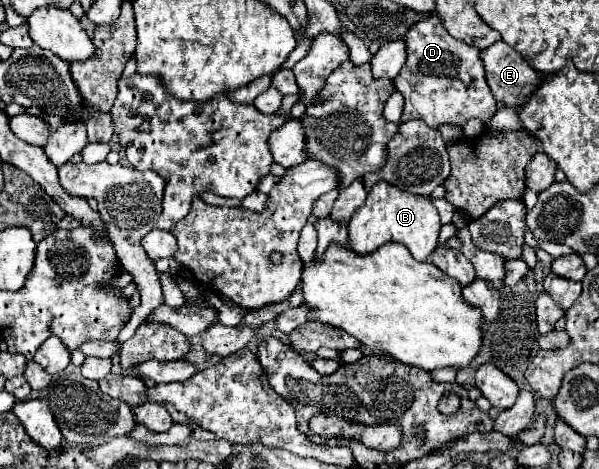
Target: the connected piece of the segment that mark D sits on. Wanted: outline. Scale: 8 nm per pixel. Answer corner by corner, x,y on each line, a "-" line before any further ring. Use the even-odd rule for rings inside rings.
428,16
426,20
414,24
404,40
408,60
394,78
394,86
406,102
402,122
420,118
432,128
438,128
440,124
456,124
462,128
468,118
488,122
494,116
498,108
486,84
478,48
452,38
438,16

